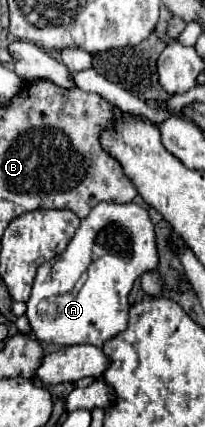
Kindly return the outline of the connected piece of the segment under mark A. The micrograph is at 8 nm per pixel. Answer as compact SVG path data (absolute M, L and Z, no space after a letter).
M136 202L96 204L78 226L68 248L62 254L38 266L34 286L30 292L28 312L26 312L26 318L30 320L30 326L32 326L32 334L46 344L56 344L56 346L92 344L92 346L102 348L110 338L126 330L128 310L130 310L128 294L132 290L132 284L144 272L150 272L156 266L158 266L156 230L154 230L148 210Z

